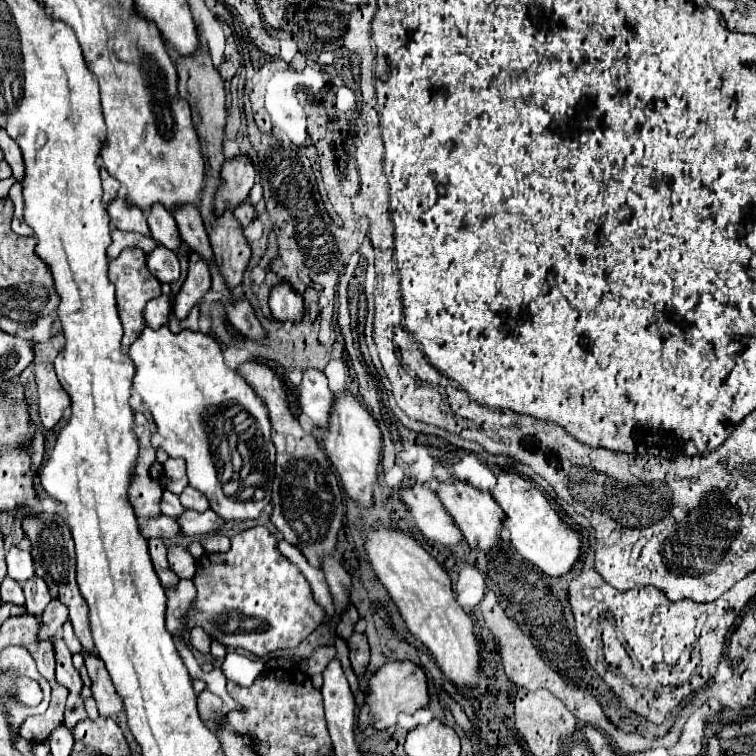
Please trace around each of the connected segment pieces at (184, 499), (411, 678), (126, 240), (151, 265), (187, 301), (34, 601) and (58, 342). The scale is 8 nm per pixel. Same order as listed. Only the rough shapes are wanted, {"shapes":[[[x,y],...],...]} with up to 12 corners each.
{"shapes":[[[186,487],[178,497],[186,509],[206,511],[206,497],[194,487]],[[410,661],[368,679],[358,731],[396,725],[428,703],[428,681]],[[114,229],[108,257],[118,257],[128,247],[146,245],[144,235]],[[162,245],[148,253],[148,269],[160,283],[180,277],[176,253]],[[190,253],[188,277],[174,299],[174,313],[184,319],[210,289],[210,269]],[[40,577],[22,585],[26,611],[42,615],[50,603],[50,593]],[[60,333],[34,343],[38,413],[52,429],[70,397],[54,373]]]}

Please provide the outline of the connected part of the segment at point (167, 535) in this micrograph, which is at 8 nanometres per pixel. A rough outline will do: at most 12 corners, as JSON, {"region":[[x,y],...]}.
{"region":[[158,515],[140,521],[140,533],[160,539],[174,539],[178,523]]}

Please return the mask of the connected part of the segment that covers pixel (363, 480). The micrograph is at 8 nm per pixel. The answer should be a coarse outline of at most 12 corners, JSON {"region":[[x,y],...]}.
{"region":[[334,393],[322,437],[346,493],[372,505],[382,437],[366,405]]}

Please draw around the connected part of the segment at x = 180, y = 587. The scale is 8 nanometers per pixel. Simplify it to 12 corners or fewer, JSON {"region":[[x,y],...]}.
{"region":[[188,579],[166,587],[166,627],[182,637],[194,601]]}

